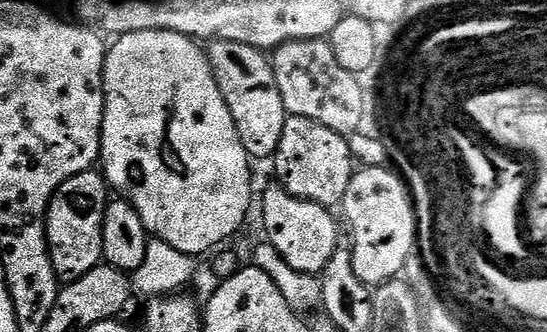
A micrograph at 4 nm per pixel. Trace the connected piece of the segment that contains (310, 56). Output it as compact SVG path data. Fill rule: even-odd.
M330 39L292 40L274 49L270 61L288 116L313 118L313 122L321 122L321 126L329 126L329 130L348 138L364 127L367 118L364 81L337 62Z

